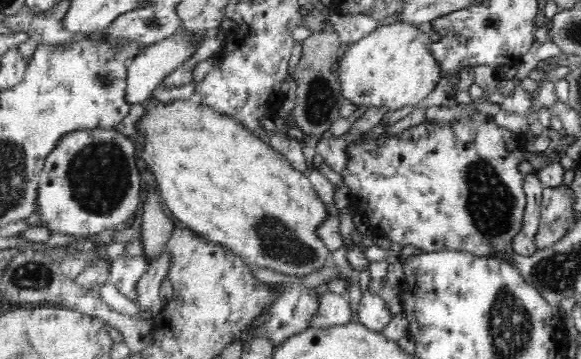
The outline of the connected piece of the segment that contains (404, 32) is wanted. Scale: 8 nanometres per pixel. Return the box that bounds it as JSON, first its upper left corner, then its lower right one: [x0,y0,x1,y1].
[332,23,440,112]

